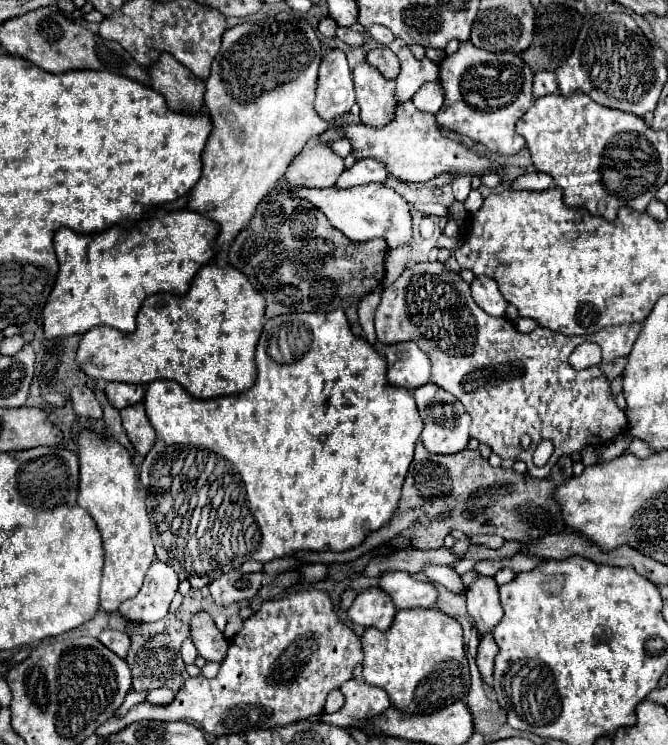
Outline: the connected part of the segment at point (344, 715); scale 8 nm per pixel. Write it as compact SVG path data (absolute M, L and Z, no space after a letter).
M350 679L344 683L342 693L346 697L346 703L336 713L322 713L320 719L338 725L338 727L354 727L358 723L364 723L366 719L380 715L390 707L388 693L380 687L366 685L364 679Z

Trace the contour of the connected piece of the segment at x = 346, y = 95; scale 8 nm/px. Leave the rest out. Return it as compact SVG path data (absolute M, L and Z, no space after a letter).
M332 49L320 65L318 89L316 89L316 113L324 121L334 121L342 113L348 113L354 105L354 85L346 55L340 49Z

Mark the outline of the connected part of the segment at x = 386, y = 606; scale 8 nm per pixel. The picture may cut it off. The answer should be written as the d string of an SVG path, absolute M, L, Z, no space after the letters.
M378 587L358 593L352 607L348 609L348 617L354 625L376 627L380 631L386 631L392 625L394 613L396 613L394 603Z

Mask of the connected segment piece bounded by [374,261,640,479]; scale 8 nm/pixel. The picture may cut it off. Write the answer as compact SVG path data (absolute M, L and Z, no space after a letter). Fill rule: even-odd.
M424 261L412 267L406 267L404 273L390 287L382 291L382 299L376 309L374 323L376 323L378 343L382 345L414 341L432 361L432 383L456 395L460 403L466 407L466 411L470 413L472 417L470 437L478 439L480 443L486 443L502 459L524 461L532 477L542 479L550 475L554 461L558 463L562 455L572 455L576 451L582 451L588 445L604 445L606 441L626 431L626 415L622 409L616 407L614 397L610 393L610 381L602 375L600 365L576 371L568 363L568 357L574 351L574 347L586 341L598 343L602 347L602 363L610 363L616 357L628 357L640 333L640 323L606 327L586 337L566 337L544 327L536 327L532 333L524 335L524 333L518 333L514 323L512 321L508 323L506 317L492 317L486 311L482 311L474 303L470 295L470 287L460 277L460 273L450 271L444 263L438 263L438 261L436 263ZM488 367L490 367L490 375L470 375L472 371L486 373ZM522 435L530 435L532 439L528 449L520 447ZM542 439L550 439L554 443L554 453L544 467L536 467L532 463L532 453Z

